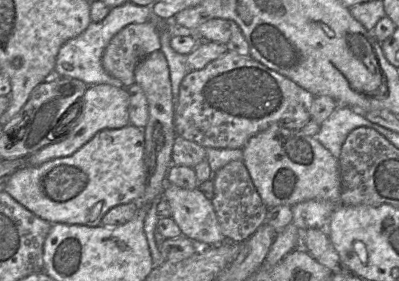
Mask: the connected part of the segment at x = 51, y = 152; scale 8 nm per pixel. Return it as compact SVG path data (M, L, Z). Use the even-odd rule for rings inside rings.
M108 84L89 86L81 98L82 113L78 124L69 136L61 142L45 146L26 157L28 166L39 166L49 160L68 157L89 142L98 132L104 129L120 129L130 123L128 88L118 88Z

